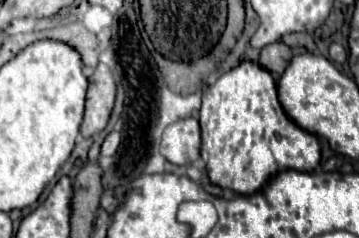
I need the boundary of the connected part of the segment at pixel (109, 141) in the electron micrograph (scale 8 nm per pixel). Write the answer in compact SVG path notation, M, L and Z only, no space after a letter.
M112 130L112 132L104 138L104 142L102 142L102 146L100 146L100 156L112 156L112 154L116 154L118 144L120 144L120 134L118 134L116 130Z

